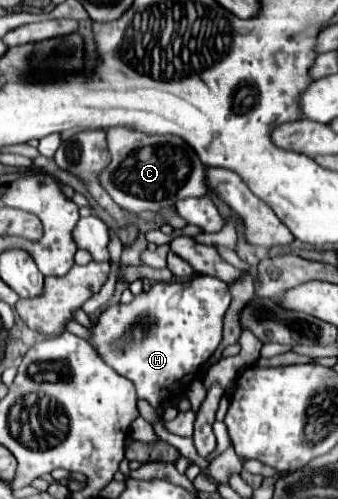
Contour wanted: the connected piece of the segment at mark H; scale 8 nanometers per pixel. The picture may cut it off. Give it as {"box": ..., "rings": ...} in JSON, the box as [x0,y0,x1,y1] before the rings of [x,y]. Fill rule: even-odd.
{"box":[91,275,231,407],"rings":[[[197,275],[195,279],[189,279],[189,287],[179,287],[179,283],[155,283],[147,293],[141,293],[133,299],[129,305],[113,305],[105,309],[97,321],[97,325],[91,329],[91,345],[99,355],[103,355],[103,361],[111,365],[119,375],[127,377],[135,389],[137,395],[145,401],[149,401],[153,407],[175,401],[181,391],[189,387],[193,377],[197,375],[199,367],[213,355],[221,341],[221,329],[223,329],[223,317],[229,309],[231,293],[229,285],[223,283],[217,277],[211,275]],[[137,325],[145,327],[145,337],[135,339],[133,329]]]}

